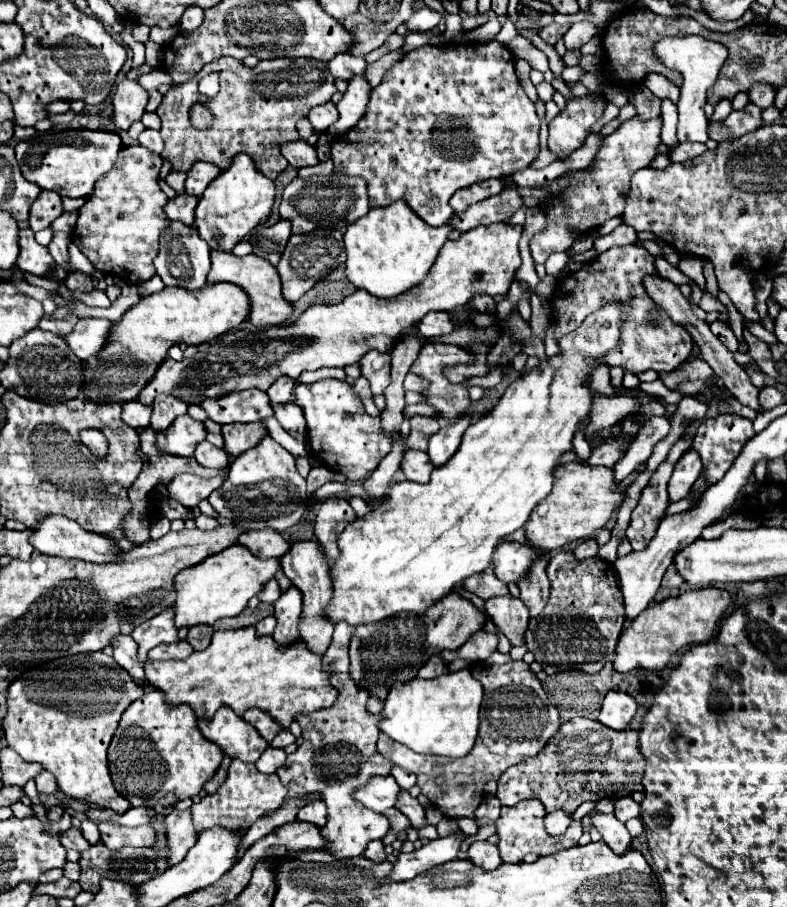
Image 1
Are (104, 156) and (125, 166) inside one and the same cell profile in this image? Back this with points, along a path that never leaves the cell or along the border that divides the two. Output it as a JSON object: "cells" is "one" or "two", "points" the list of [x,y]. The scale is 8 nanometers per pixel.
{"cells":"two","points":[[86,199],[93,193],[95,182],[111,171],[113,164],[117,161],[119,150],[123,146]]}

